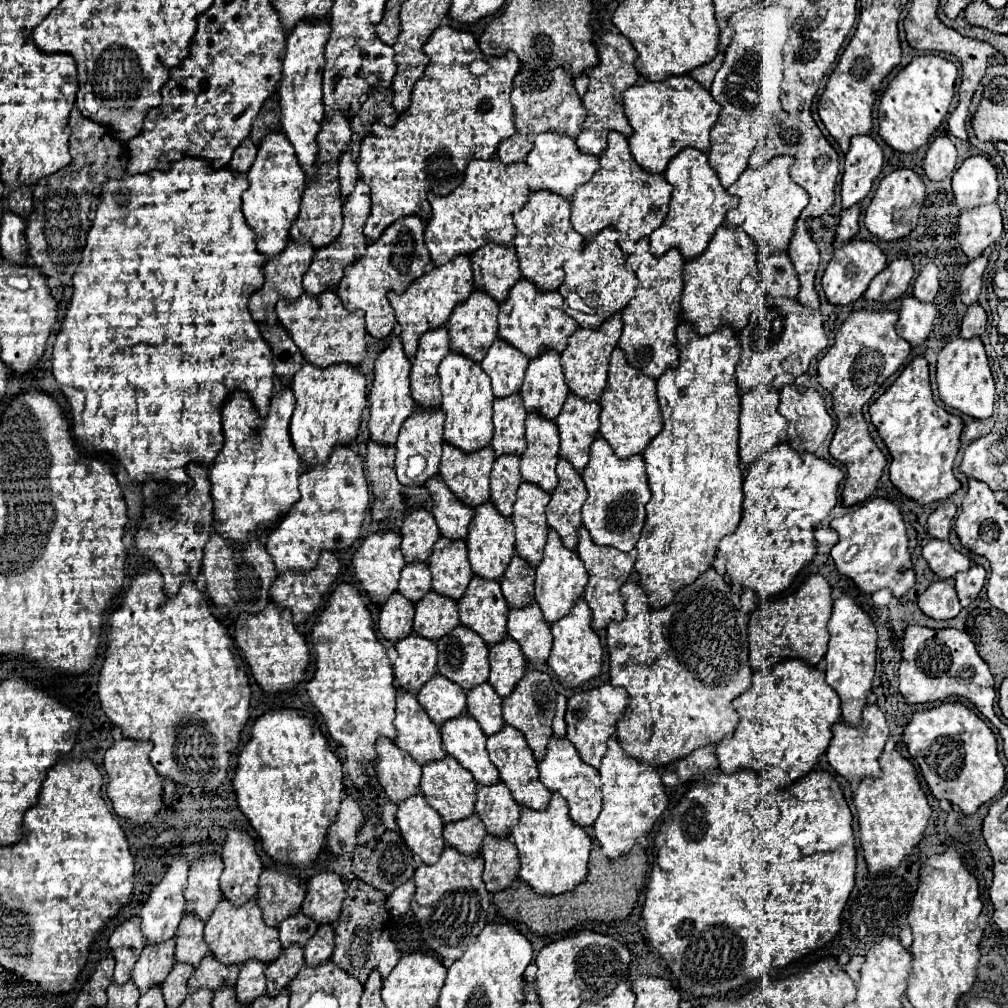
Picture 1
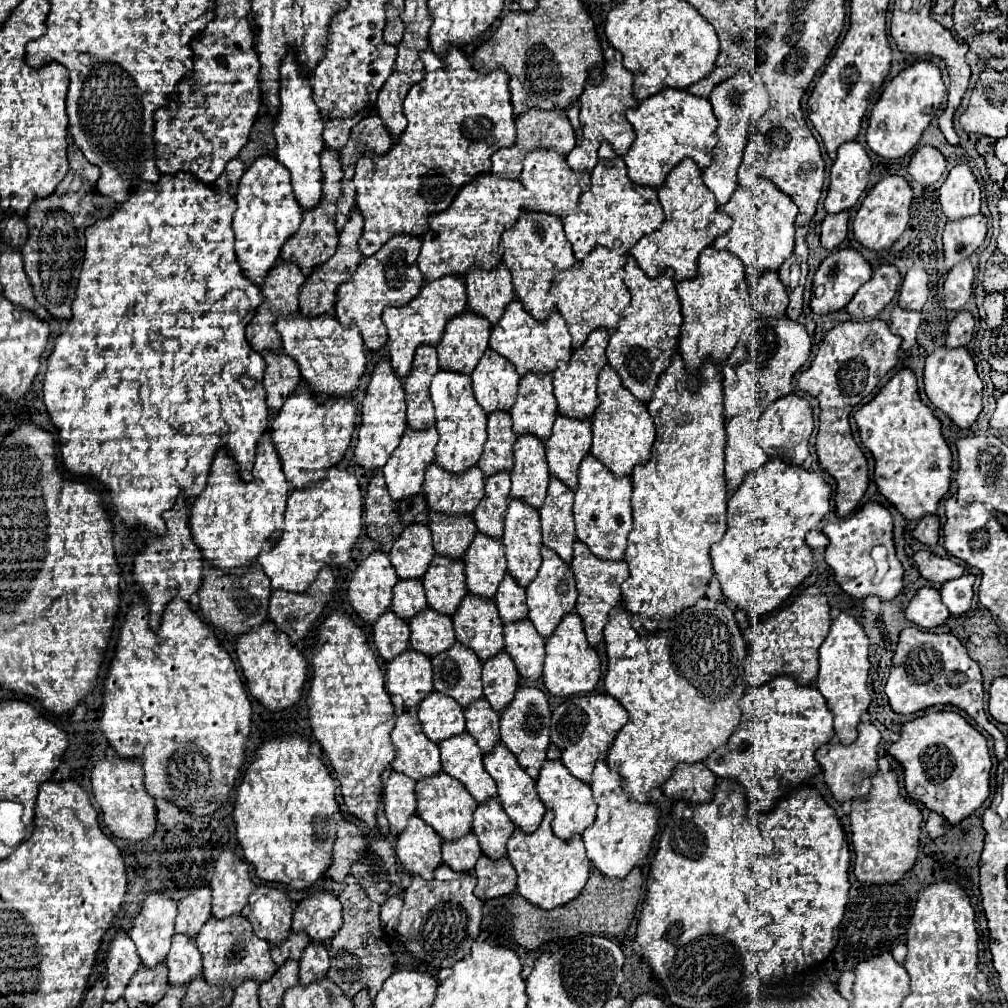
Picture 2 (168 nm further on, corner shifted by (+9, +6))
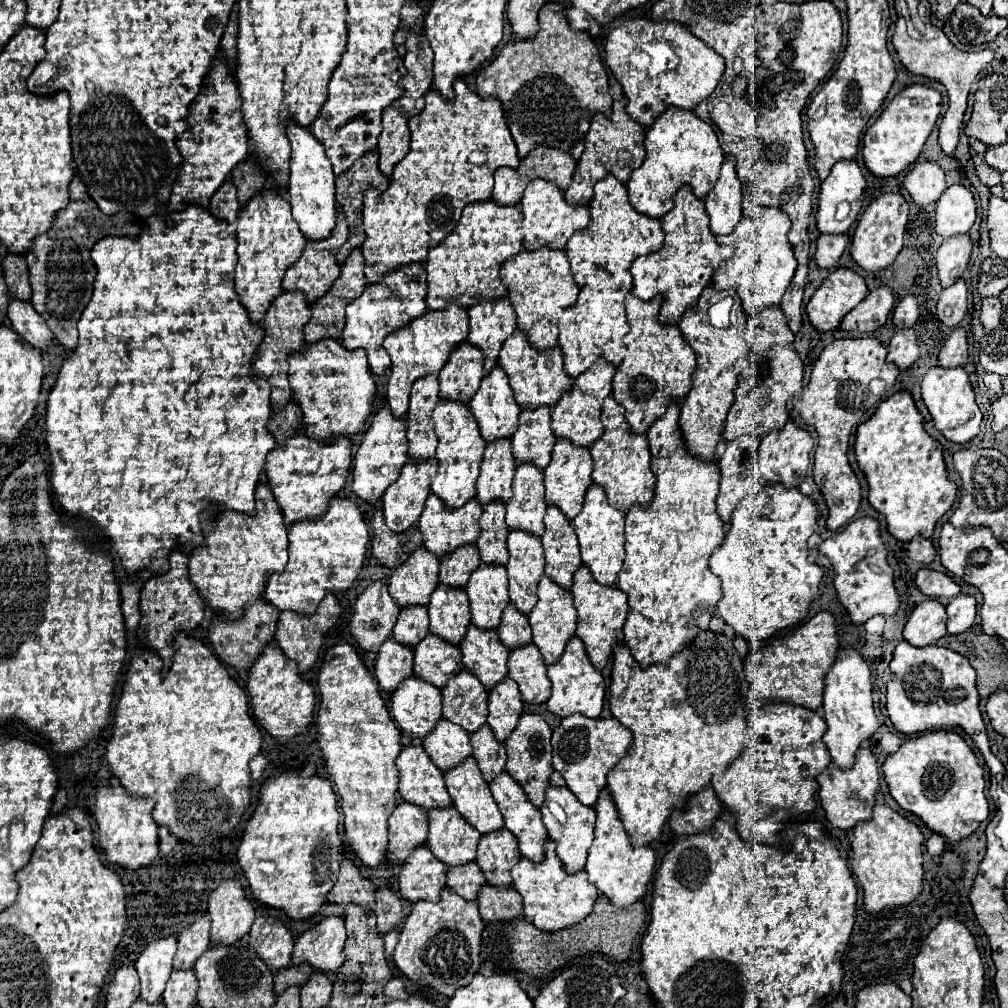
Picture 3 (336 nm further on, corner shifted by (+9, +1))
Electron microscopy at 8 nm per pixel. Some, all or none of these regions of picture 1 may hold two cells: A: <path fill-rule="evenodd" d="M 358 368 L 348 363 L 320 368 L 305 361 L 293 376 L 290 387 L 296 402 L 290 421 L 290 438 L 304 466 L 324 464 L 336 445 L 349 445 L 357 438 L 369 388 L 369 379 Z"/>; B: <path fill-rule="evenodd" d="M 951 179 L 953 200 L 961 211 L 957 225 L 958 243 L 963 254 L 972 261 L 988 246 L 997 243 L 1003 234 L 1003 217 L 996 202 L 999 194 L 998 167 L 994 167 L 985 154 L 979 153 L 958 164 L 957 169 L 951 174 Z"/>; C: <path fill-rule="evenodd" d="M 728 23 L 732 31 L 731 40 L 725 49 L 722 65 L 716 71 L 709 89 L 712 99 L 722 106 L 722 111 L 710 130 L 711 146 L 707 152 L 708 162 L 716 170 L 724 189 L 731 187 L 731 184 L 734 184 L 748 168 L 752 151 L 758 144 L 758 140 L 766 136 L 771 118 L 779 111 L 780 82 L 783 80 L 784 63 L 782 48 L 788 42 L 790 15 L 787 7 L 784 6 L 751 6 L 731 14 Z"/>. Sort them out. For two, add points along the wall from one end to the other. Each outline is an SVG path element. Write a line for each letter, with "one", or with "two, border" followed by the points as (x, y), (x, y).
A: one
B: two, border (995, 201), (978, 206), (961, 211)
C: one

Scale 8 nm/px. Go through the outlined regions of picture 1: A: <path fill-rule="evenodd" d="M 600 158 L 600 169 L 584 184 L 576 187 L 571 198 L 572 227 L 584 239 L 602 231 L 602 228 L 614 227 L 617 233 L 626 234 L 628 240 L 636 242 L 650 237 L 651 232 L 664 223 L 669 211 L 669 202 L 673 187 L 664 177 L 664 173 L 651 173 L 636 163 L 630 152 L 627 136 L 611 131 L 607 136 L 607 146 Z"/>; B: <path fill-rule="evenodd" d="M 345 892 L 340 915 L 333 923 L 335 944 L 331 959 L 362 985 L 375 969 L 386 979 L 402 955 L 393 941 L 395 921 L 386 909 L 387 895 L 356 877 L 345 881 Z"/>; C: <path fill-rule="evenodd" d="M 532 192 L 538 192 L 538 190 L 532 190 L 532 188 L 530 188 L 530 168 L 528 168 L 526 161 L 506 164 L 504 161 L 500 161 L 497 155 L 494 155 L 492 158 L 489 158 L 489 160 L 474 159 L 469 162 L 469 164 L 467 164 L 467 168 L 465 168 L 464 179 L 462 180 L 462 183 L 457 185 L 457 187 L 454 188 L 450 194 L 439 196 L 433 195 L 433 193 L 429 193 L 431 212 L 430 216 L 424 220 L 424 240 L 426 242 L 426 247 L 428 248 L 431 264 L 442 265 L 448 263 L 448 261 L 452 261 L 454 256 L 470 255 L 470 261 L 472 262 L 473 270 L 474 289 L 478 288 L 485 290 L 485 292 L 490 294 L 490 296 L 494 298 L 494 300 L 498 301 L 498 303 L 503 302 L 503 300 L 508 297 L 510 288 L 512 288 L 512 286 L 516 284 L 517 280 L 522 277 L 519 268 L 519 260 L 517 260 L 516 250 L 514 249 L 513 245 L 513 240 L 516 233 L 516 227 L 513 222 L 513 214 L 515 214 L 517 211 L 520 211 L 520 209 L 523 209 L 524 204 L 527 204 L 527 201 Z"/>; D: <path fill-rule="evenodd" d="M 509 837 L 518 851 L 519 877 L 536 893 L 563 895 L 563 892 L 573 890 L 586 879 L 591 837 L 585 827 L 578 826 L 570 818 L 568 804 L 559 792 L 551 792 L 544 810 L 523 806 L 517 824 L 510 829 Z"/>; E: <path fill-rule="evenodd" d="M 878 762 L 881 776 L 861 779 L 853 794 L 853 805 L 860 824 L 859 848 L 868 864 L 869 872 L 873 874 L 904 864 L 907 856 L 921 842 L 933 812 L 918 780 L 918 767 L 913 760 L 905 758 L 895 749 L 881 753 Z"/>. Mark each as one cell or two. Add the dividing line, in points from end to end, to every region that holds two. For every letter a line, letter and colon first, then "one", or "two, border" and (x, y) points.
A: one
B: one
C: two, border (512, 245), (487, 242), (470, 255)
D: one
E: one

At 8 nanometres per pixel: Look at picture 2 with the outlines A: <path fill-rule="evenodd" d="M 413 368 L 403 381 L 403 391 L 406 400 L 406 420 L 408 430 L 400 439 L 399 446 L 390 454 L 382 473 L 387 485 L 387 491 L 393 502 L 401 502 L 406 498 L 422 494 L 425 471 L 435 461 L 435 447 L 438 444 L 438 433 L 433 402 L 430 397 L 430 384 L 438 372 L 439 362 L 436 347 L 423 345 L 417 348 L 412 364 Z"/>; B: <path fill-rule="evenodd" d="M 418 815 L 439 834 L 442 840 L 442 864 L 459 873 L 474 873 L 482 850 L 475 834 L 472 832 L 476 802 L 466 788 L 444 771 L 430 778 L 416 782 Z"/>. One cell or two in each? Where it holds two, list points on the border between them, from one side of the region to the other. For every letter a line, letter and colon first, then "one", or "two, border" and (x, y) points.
A: two, border (434, 426), (430, 425), (420, 430), (408, 429)
B: two, border (471, 832), (469, 831), (453, 841), (442, 842)

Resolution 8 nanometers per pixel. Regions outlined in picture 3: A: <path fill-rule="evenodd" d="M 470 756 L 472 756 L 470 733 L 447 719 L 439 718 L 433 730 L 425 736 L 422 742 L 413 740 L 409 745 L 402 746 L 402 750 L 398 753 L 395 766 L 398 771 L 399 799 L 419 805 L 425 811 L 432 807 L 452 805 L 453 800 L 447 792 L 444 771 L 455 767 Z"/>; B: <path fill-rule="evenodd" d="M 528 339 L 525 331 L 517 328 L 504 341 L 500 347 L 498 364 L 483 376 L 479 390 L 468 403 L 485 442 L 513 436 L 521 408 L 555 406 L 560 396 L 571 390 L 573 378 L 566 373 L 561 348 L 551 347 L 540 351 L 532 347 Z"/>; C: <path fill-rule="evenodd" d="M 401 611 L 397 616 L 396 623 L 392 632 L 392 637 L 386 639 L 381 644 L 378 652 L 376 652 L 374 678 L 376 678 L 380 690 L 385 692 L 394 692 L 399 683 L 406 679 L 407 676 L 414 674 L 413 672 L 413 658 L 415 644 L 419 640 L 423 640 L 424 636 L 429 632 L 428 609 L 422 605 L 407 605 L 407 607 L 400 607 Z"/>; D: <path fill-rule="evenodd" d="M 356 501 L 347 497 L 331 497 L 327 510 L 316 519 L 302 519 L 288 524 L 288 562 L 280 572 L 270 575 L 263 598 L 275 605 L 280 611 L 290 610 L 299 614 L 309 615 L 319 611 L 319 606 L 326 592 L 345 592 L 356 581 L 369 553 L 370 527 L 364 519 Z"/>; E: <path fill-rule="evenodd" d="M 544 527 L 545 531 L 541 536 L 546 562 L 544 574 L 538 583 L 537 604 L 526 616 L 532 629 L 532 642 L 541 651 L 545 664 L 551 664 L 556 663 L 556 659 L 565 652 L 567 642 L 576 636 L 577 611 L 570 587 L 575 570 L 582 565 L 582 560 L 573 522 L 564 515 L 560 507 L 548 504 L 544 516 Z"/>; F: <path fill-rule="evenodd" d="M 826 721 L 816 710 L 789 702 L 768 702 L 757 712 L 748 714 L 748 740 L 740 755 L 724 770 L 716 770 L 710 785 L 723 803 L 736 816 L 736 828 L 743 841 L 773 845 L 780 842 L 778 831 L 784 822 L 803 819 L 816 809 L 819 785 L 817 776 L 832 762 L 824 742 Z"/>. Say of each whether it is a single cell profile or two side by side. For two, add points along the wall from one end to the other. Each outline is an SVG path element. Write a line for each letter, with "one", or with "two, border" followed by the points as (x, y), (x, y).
A: two, border (422, 742), (421, 744), (428, 756), (443, 771)
B: two, border (498, 364), (508, 378), (508, 384), (512, 388), (514, 399), (522, 407)
C: two, border (392, 635), (396, 641), (412, 648)
D: one
E: two, border (544, 574), (557, 583), (569, 589)
F: one

